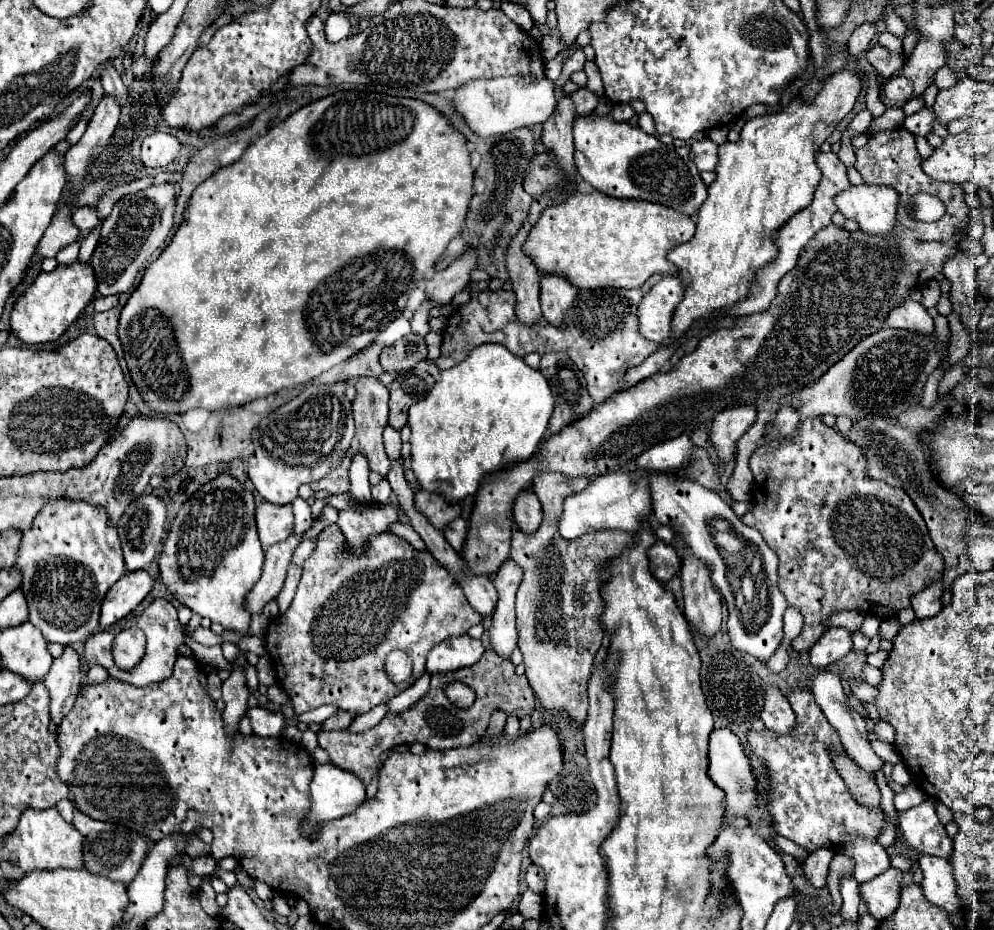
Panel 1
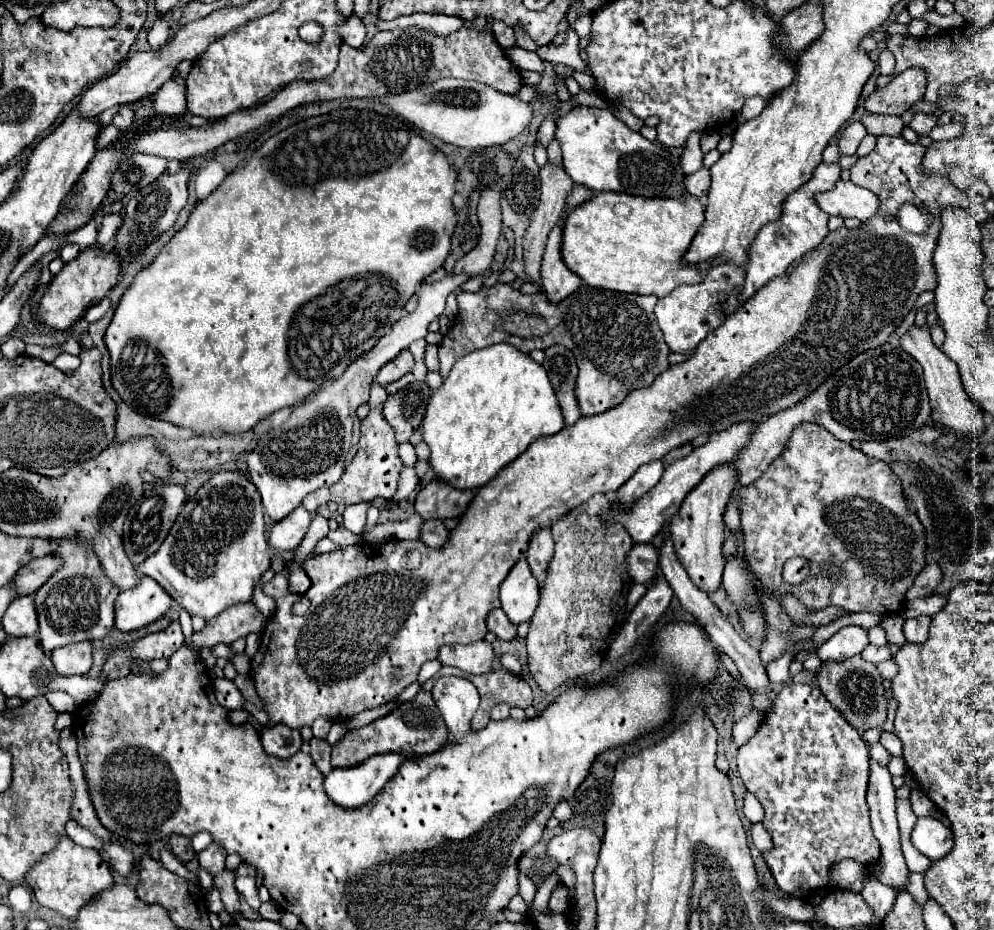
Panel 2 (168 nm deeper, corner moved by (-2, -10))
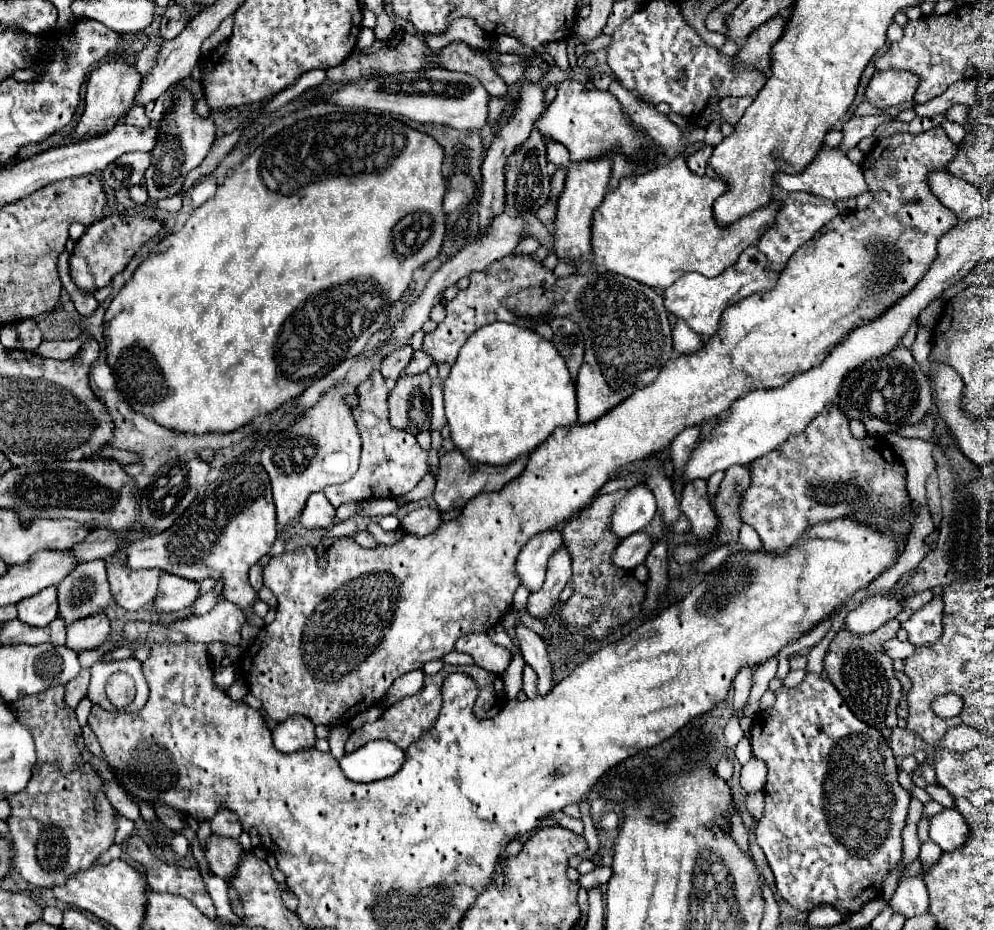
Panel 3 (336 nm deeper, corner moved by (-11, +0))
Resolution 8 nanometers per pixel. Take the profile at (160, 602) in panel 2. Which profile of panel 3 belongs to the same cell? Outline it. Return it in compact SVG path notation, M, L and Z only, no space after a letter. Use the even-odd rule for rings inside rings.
M163 574L159 580L159 594L153 602L159 612L175 612L193 606L199 598L199 582L179 578L173 574Z

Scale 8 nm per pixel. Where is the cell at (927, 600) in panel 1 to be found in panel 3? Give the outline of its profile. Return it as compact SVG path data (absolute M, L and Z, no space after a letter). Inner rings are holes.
M935 596L925 608L915 612L901 626L909 634L909 642L913 646L931 646L941 638L941 618L943 618L943 600Z

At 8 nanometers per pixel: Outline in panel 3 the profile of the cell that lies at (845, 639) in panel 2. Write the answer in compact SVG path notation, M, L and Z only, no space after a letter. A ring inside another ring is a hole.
M873 594L865 602L859 604L859 608L851 610L845 618L847 630L853 634L869 634L883 626L885 622L893 620L903 610L903 600L897 596L887 594Z

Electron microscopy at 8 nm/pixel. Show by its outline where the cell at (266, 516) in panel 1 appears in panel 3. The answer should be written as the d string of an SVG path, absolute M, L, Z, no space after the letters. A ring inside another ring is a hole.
M323 492L311 494L301 514L301 522L305 528L329 528L335 524L335 506L331 506Z

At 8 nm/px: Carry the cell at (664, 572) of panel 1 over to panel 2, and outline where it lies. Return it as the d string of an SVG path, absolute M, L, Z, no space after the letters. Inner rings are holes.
M634 544L628 554L628 570L636 582L652 584L658 576L658 550L652 544Z

